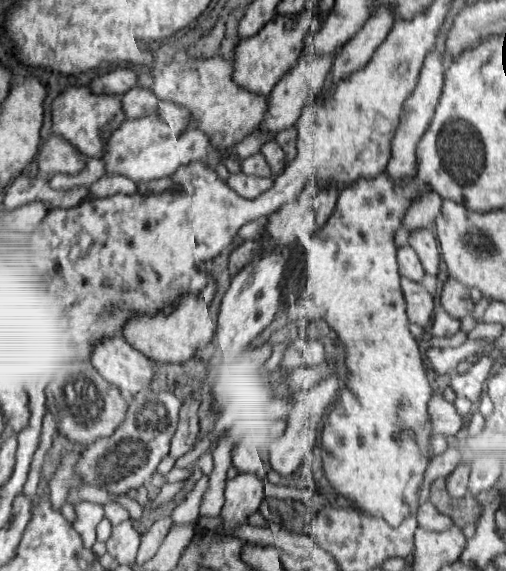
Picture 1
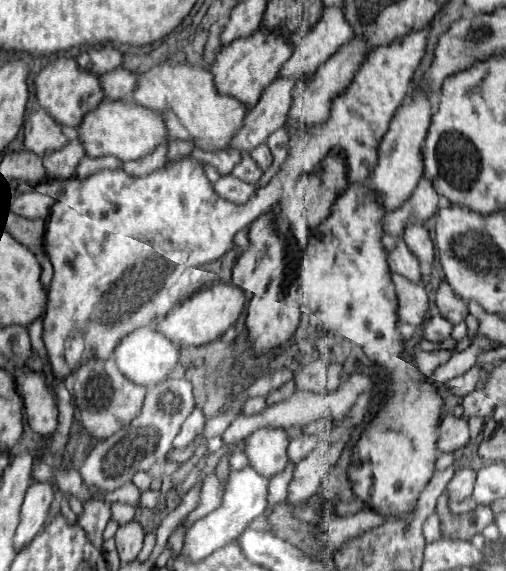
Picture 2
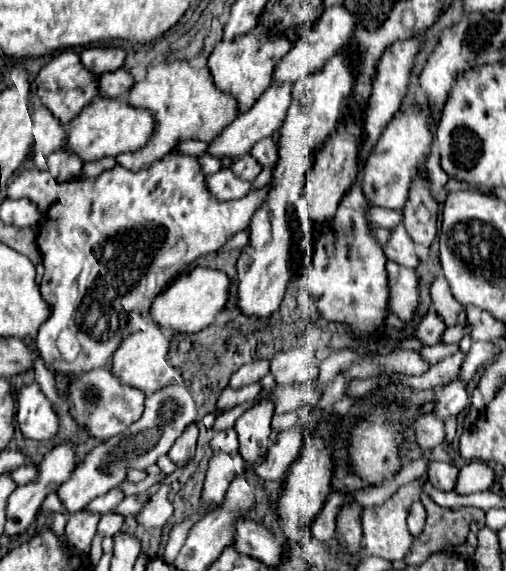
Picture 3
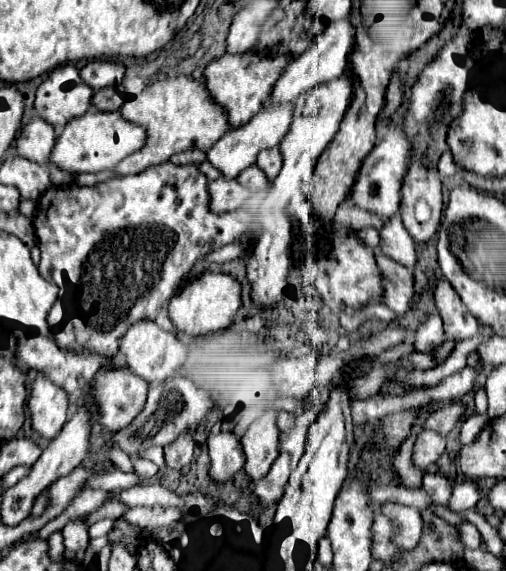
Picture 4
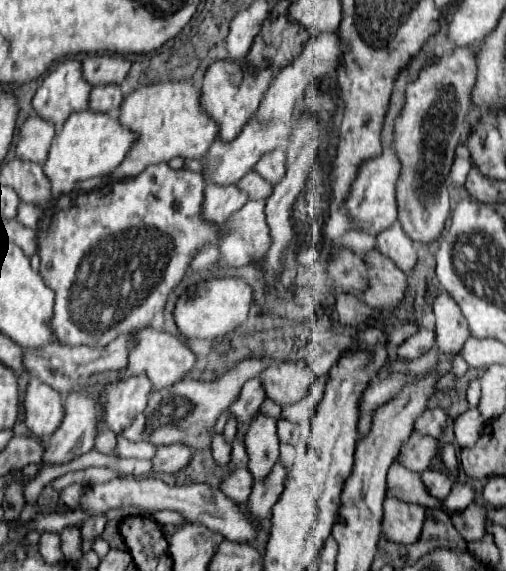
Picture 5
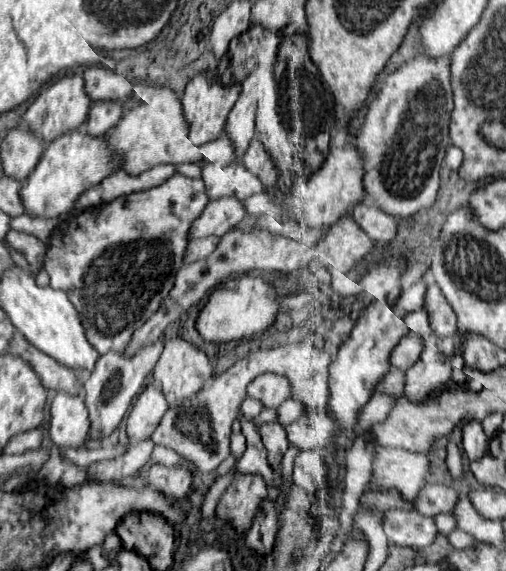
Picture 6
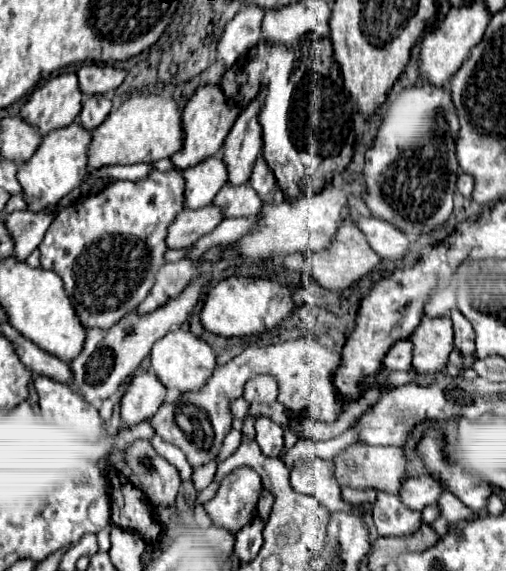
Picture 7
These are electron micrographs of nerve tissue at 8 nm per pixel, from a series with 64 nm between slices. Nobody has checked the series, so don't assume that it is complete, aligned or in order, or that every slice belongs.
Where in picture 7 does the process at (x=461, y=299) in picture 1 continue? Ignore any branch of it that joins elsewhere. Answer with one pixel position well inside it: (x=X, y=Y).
(x=465, y=333)

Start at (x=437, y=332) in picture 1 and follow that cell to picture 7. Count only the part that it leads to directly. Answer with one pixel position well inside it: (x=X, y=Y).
(x=400, y=358)

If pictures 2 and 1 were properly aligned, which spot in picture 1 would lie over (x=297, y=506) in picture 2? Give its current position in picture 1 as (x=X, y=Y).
(x=279, y=483)

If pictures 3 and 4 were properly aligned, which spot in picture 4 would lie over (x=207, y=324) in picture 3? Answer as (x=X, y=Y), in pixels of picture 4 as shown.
(x=213, y=328)

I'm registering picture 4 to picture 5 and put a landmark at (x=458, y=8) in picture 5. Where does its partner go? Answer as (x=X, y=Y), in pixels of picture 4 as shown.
(x=459, y=4)

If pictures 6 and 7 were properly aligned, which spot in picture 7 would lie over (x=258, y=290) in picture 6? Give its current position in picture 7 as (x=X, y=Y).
(x=250, y=288)

